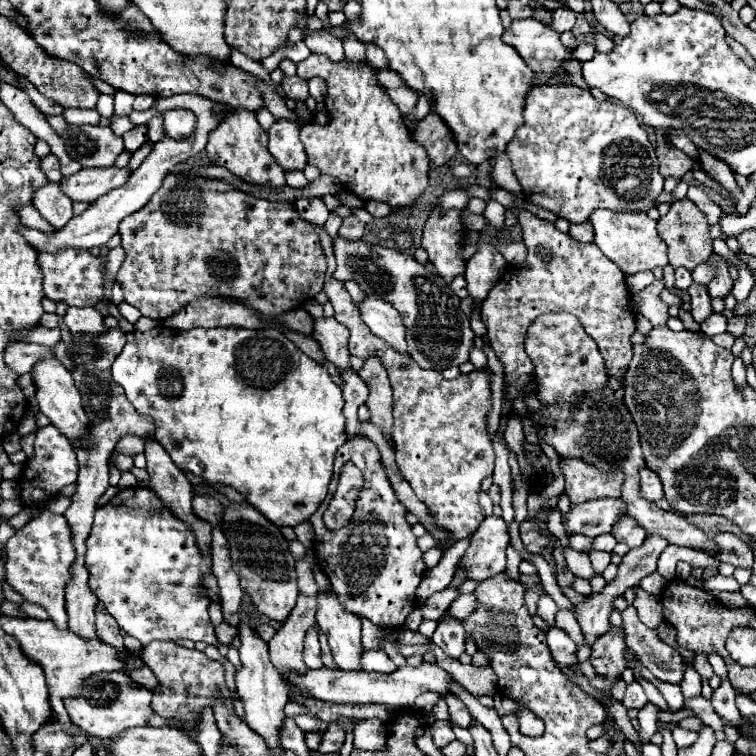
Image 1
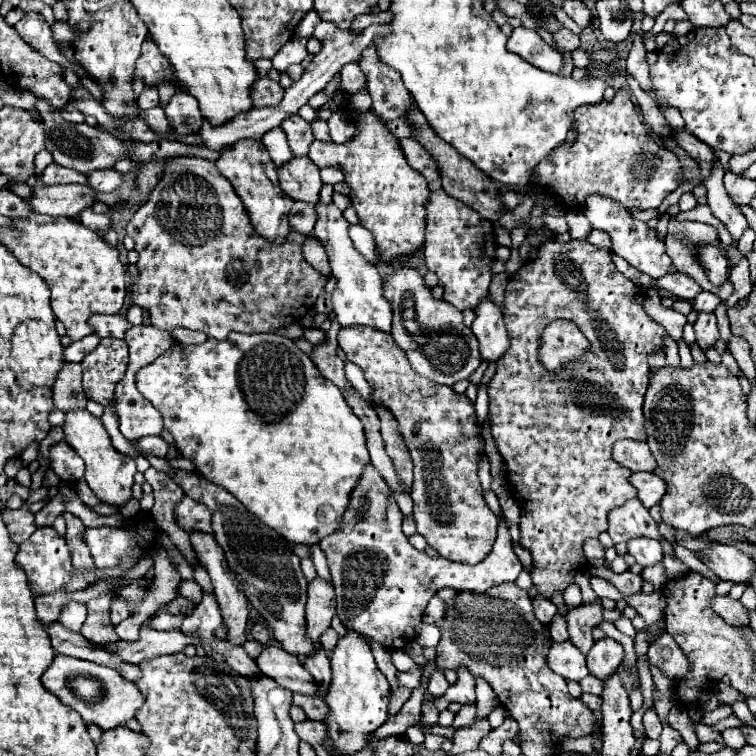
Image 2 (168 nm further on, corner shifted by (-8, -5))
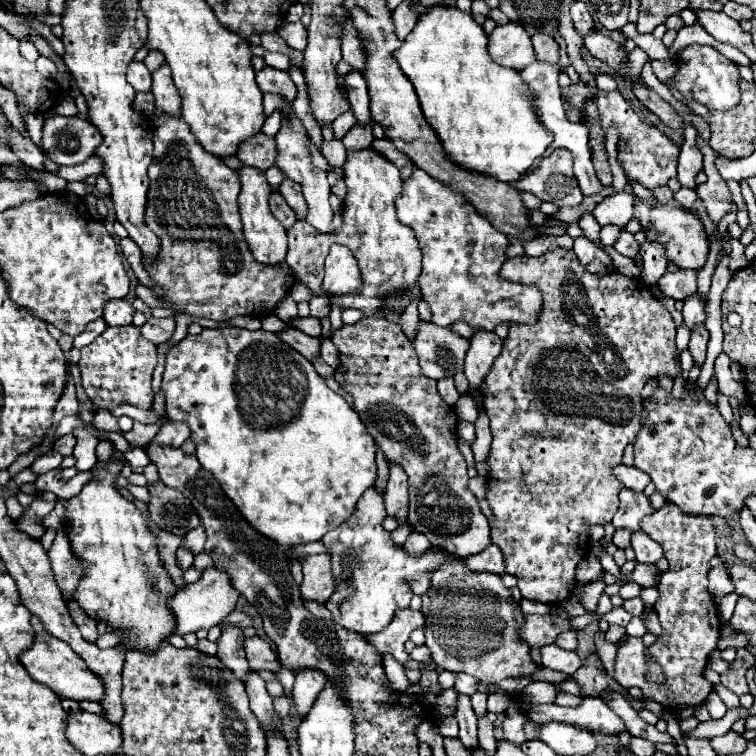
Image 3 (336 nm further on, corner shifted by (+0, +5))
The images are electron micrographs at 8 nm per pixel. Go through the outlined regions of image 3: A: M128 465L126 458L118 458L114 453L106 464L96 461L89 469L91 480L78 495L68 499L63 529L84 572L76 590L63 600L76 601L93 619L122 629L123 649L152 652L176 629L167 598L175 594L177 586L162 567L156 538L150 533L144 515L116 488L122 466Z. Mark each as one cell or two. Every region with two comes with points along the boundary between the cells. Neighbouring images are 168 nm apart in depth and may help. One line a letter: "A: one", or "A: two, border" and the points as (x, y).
A: one

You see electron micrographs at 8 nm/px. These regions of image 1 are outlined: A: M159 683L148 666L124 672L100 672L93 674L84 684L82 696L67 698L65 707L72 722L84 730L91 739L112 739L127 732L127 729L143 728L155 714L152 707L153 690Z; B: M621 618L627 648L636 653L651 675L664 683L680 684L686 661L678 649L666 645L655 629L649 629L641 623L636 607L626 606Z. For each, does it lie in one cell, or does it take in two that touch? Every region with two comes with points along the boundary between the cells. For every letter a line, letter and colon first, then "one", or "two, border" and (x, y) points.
A: two, border (127, 672), (133, 680), (152, 690)
B: one

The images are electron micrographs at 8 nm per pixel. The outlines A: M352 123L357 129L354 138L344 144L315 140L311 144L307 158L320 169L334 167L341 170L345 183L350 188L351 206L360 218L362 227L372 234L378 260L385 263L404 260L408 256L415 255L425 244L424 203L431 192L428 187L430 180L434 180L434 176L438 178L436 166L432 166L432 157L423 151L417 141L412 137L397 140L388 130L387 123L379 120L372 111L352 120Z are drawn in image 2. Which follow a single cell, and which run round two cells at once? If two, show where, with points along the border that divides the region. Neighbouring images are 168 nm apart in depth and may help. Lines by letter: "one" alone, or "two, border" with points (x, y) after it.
A: two, border (399, 140), (398, 145), (405, 161), (428, 183)

